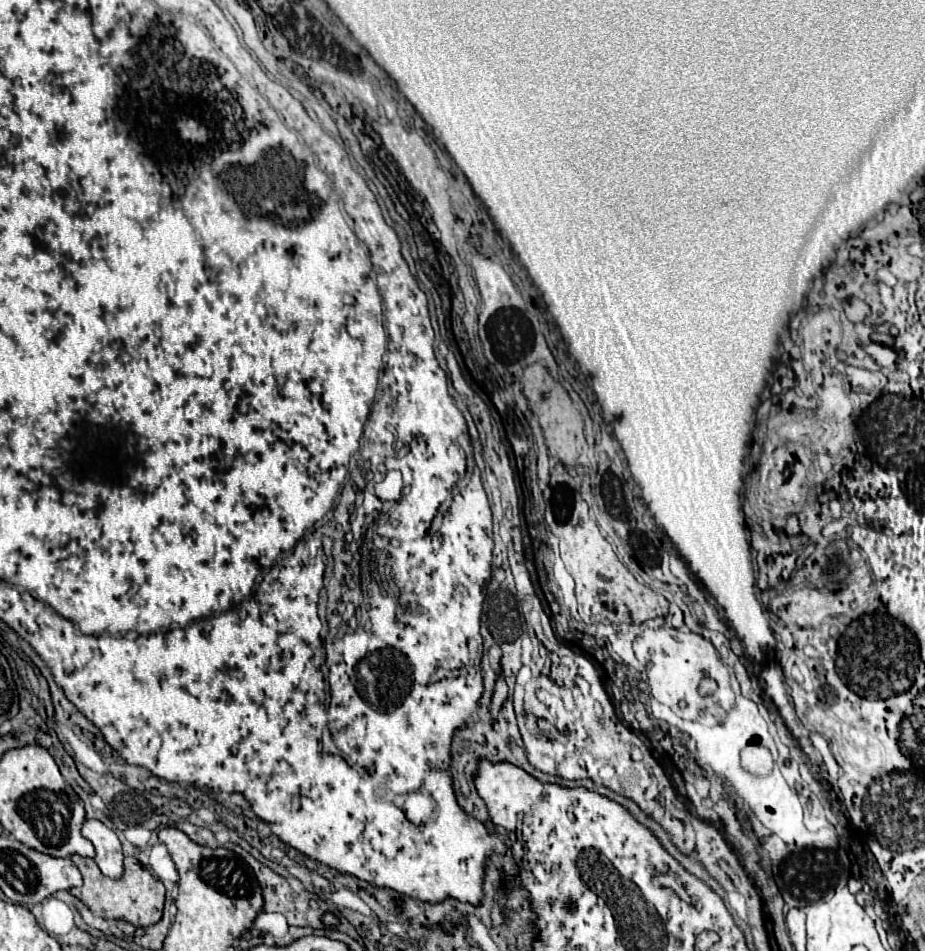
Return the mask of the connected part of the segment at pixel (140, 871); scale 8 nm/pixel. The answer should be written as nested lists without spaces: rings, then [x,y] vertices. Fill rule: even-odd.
[[[73,854],[73,864],[81,870],[85,884],[81,888],[73,888],[71,894],[77,896],[95,916],[103,918],[121,918],[135,926],[151,926],[161,920],[163,914],[163,902],[165,902],[165,888],[163,884],[151,876],[137,858],[125,858],[125,872],[117,880],[109,880],[107,876],[101,876],[101,870],[91,858],[83,858]]]

